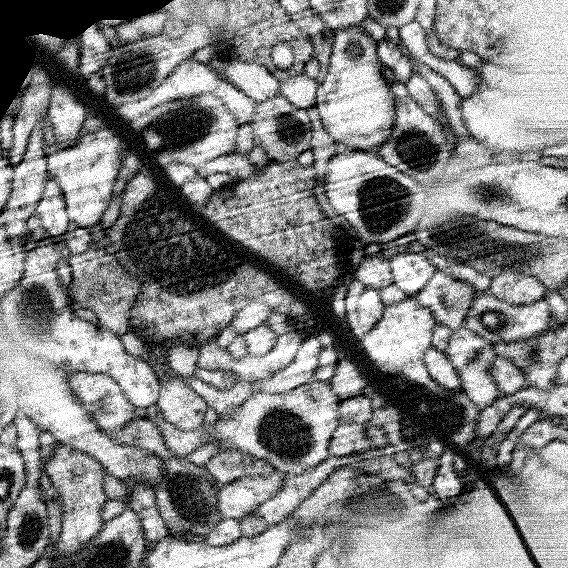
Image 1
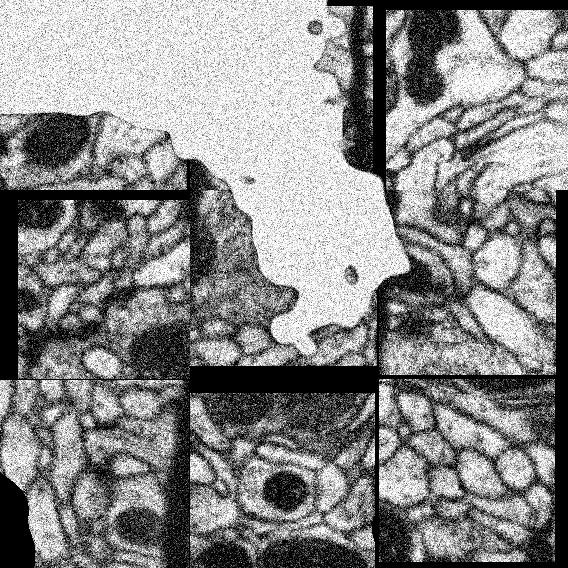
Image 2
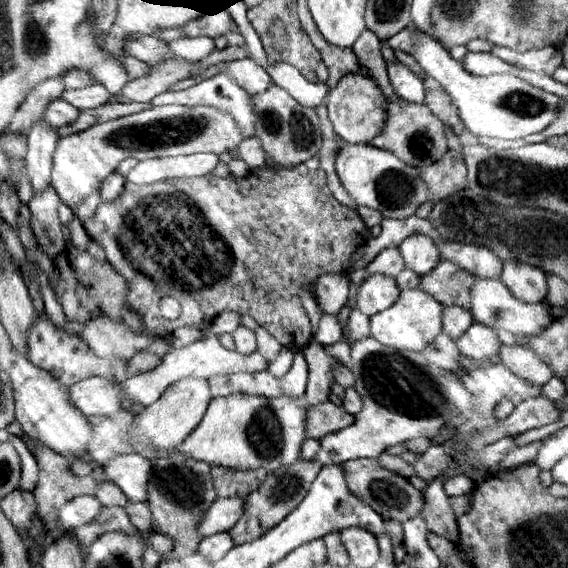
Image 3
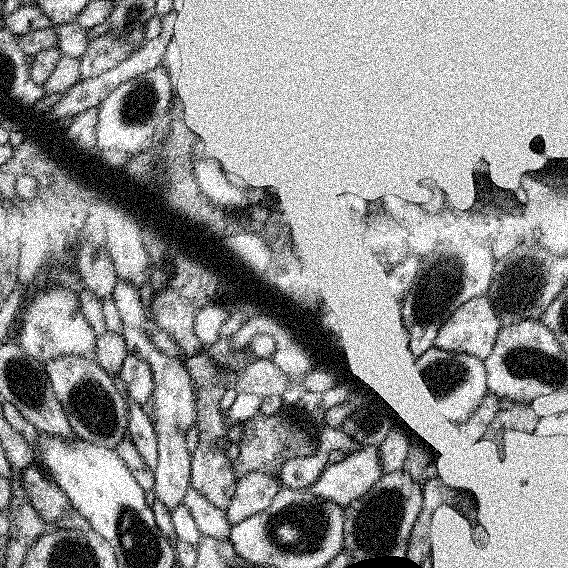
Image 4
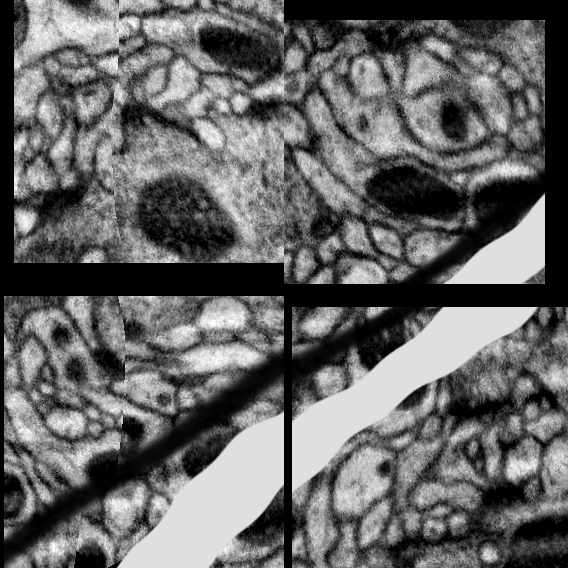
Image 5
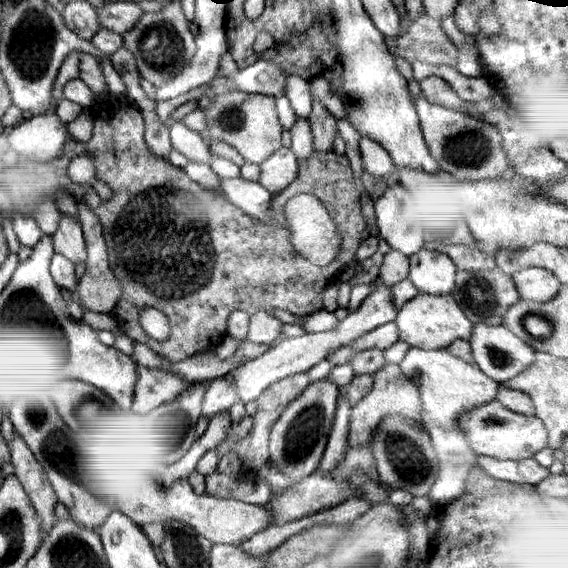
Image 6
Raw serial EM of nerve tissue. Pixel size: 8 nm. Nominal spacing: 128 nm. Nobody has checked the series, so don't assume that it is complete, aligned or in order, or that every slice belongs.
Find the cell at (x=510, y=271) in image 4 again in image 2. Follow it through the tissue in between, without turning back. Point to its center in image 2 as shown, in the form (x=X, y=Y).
(x=436, y=449)

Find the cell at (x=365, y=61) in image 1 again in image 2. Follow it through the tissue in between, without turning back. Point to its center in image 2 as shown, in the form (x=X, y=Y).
(x=497, y=263)

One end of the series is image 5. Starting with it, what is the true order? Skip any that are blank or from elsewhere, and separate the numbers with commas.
5, 2, 3, 1, 6, 4

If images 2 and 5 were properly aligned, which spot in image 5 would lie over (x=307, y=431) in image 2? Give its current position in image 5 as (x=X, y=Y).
(x=477, y=27)

